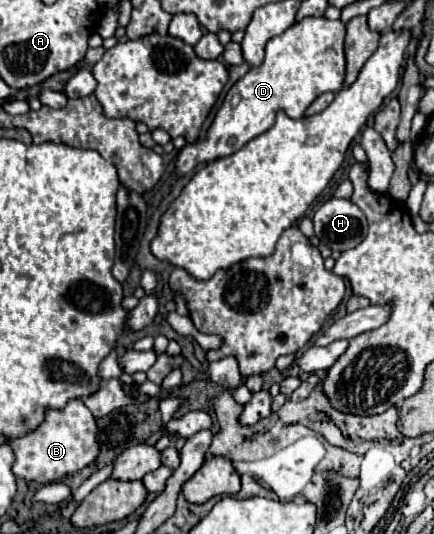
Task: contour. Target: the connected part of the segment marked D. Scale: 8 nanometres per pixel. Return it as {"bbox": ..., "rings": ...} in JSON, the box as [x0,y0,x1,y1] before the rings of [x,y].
{"bbox":[176,16,346,176],"rings":[[[324,16],[304,18],[290,26],[284,34],[272,38],[266,44],[264,62],[256,68],[250,68],[248,74],[228,90],[224,104],[206,134],[206,140],[188,144],[180,150],[176,160],[176,176],[186,176],[198,166],[198,162],[234,154],[252,138],[264,134],[274,124],[278,110],[284,110],[290,118],[302,118],[314,98],[328,90],[338,92],[344,86],[346,76],[344,38],[346,24],[342,20],[328,20]]]}

